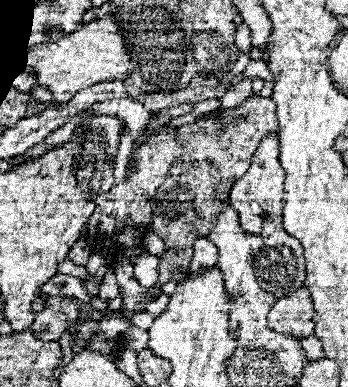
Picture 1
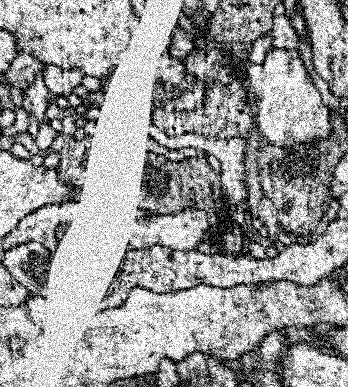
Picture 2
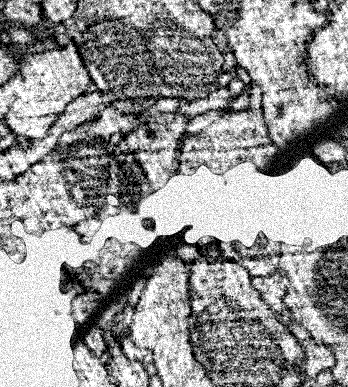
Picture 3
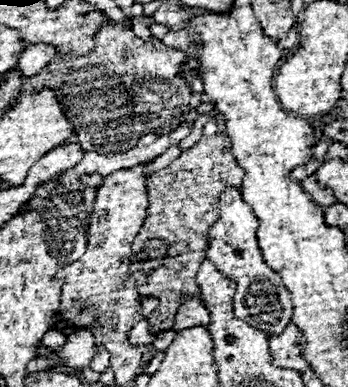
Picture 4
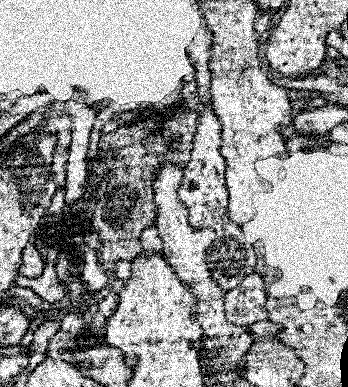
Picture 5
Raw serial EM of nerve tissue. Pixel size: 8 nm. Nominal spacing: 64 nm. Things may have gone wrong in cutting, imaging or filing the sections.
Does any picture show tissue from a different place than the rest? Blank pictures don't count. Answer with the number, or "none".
none

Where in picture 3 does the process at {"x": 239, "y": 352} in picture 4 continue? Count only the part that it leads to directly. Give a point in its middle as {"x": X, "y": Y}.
{"x": 245, "y": 349}

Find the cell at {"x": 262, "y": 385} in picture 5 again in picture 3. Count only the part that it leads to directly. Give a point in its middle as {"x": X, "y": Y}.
{"x": 317, "y": 357}

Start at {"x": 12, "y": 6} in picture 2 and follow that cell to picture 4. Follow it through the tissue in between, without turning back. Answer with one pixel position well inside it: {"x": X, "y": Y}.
{"x": 15, "y": 295}

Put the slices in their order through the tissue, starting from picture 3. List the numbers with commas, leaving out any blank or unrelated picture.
3, 4, 1, 5, 2

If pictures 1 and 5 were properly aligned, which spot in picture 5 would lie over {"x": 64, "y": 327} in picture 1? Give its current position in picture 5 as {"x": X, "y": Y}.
{"x": 20, "y": 335}

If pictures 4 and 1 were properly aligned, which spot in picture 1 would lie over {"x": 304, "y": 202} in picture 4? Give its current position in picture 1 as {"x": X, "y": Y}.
{"x": 337, "y": 176}

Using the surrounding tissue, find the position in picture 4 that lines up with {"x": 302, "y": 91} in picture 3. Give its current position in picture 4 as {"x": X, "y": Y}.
{"x": 270, "y": 115}

